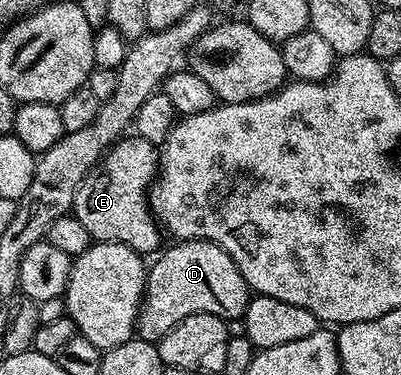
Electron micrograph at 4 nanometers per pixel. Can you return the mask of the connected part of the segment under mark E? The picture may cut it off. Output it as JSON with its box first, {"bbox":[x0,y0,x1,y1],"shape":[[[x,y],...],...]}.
{"bbox":[72,133,160,256],"shape":[[[136,133],[127,134],[118,140],[109,151],[106,152],[99,166],[88,172],[82,179],[82,184],[76,189],[72,213],[88,229],[91,240],[99,243],[123,243],[137,251],[139,255],[149,256],[149,251],[157,252],[159,226],[150,214],[148,204],[148,190],[157,174],[160,151],[155,144],[142,139]]]}

